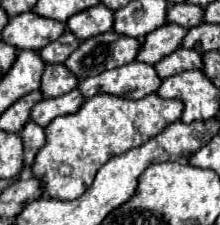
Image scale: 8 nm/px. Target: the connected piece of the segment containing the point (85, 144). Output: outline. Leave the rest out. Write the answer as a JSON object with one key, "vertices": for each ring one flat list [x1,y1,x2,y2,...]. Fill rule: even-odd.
{"vertices":[[151,93,143,99,127,99,117,95,95,95,83,103,83,107,65,117,53,119,45,127,47,143,37,153,33,163,33,175,45,181,45,193,53,199,77,199,91,187,95,173,107,159,143,145,147,139,161,133,169,123,177,121,183,113,181,99,163,99,157,93],[63,167,71,167,65,175]]}

